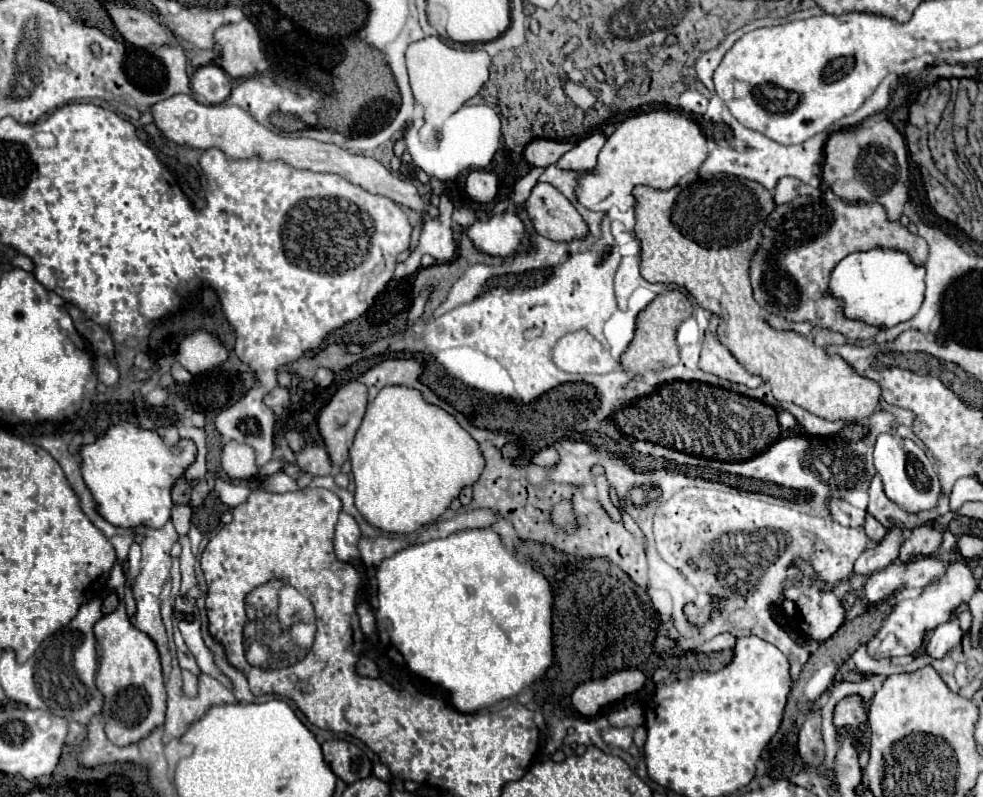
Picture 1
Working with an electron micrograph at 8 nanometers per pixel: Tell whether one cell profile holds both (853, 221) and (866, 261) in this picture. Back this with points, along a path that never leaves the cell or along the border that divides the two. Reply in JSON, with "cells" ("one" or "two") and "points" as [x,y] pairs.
{"cells":"two","points":[[831,279],[833,267],[836,267],[837,263],[841,262],[841,259],[857,251],[870,251],[880,247],[905,252]]}

